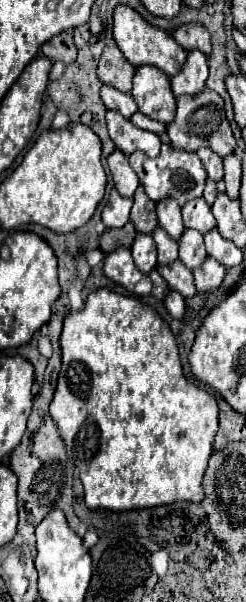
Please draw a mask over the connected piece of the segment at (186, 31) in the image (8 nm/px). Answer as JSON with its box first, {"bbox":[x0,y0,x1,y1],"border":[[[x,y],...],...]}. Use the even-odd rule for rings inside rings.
{"bbox":[173,22,211,54],"border":[[[191,22],[191,24],[183,24],[177,30],[173,30],[175,40],[185,48],[199,48],[205,54],[211,54],[211,40],[209,40],[209,30],[199,24],[199,22]]]}

